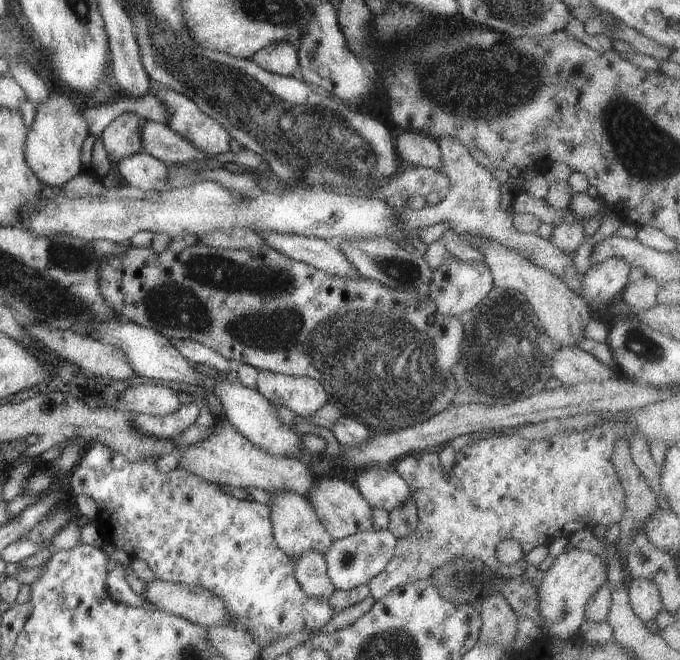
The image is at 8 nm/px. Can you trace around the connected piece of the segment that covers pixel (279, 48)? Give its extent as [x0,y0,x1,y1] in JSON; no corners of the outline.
[252,42,300,76]

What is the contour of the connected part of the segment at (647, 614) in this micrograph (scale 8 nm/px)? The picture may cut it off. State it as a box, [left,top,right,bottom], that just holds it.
[627,578,663,622]

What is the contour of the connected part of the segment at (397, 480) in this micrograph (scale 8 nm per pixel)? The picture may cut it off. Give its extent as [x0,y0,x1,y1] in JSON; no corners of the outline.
[352,465,410,513]

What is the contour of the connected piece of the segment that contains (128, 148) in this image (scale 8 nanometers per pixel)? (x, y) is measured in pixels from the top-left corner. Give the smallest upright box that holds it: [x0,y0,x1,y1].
[101,113,144,164]

